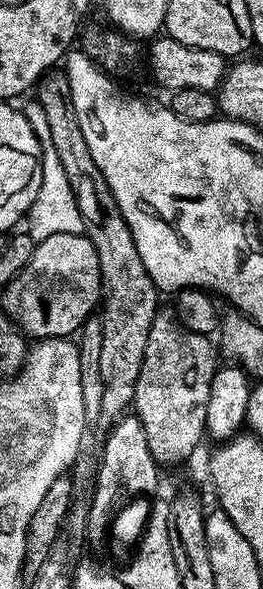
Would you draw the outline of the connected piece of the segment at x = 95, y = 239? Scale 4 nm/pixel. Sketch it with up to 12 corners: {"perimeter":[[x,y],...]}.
{"perimeter":[[67,79],[37,86],[101,264],[101,444],[132,407],[161,291],[89,152]]}

